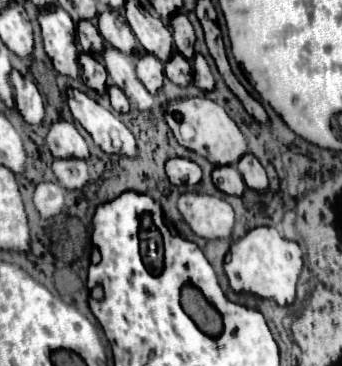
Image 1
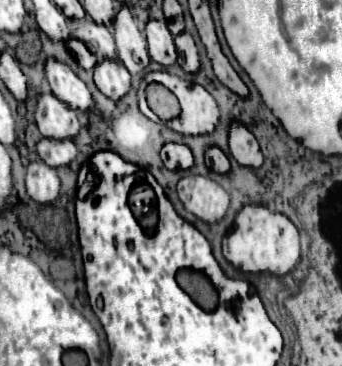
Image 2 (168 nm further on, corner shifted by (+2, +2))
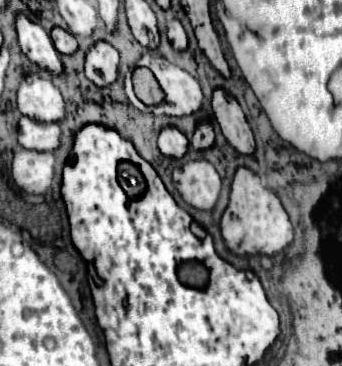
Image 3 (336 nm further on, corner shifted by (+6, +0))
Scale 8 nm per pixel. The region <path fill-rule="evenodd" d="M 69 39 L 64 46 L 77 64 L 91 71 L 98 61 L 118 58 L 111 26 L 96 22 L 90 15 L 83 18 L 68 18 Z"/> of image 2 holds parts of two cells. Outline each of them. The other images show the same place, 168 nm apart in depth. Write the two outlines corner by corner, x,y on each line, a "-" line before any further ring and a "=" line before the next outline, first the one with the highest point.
90,15
68,18
70,36
85,43
98,60
118,58
111,26
96,22
=
69,36
69,39
66,39
64,44
69,50
69,53
71,53
71,56
76,60
77,64
83,69
91,71
93,66
98,63
99,60
96,58
96,55
93,55
93,53
87,49
85,43
78,41
78,39

